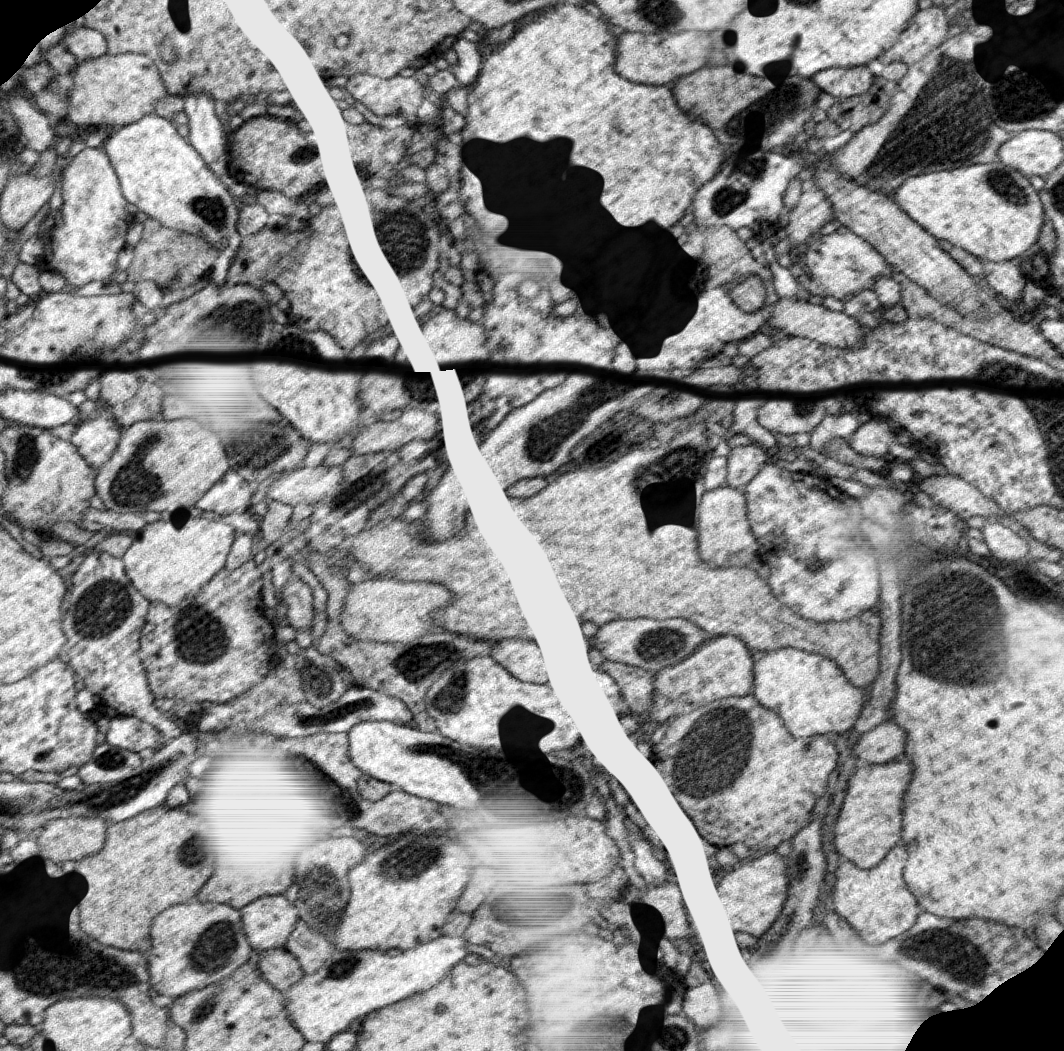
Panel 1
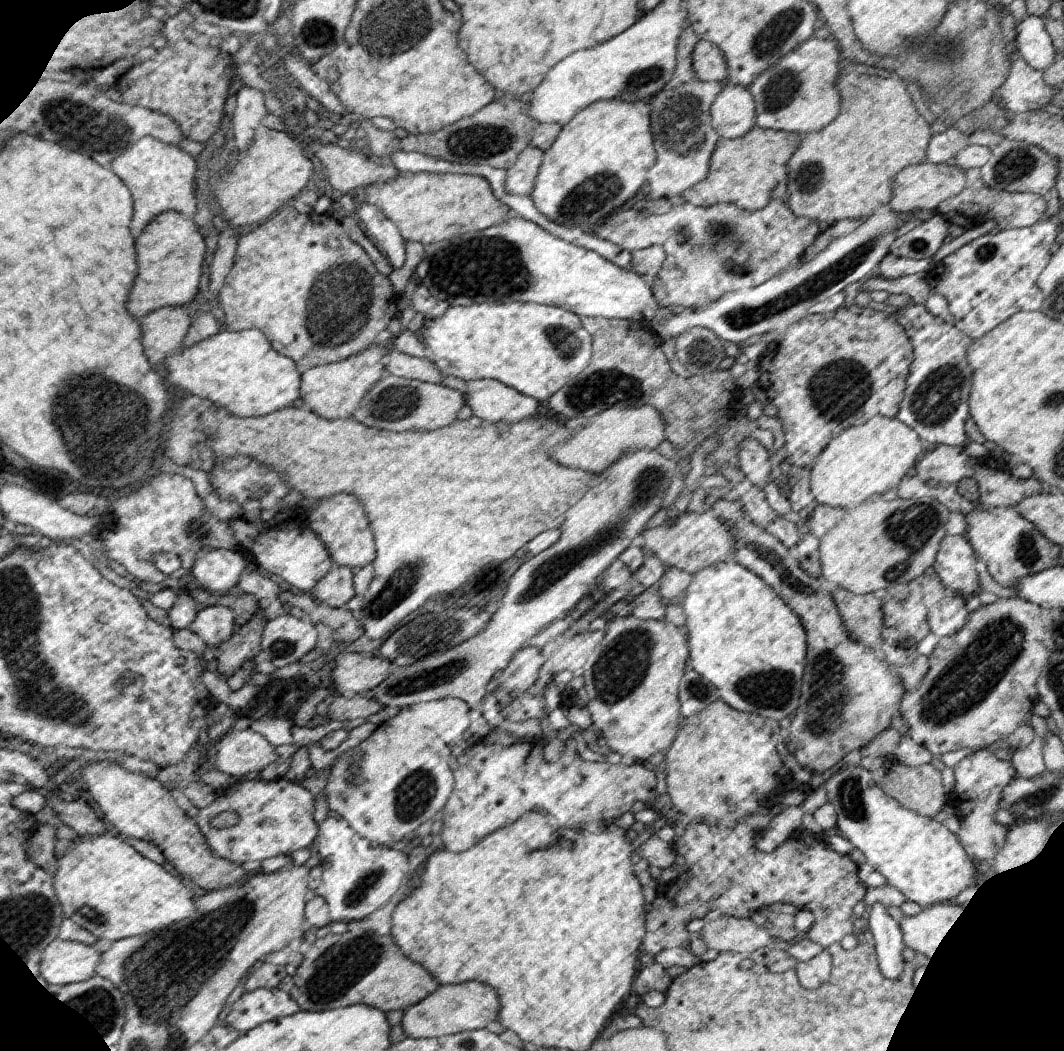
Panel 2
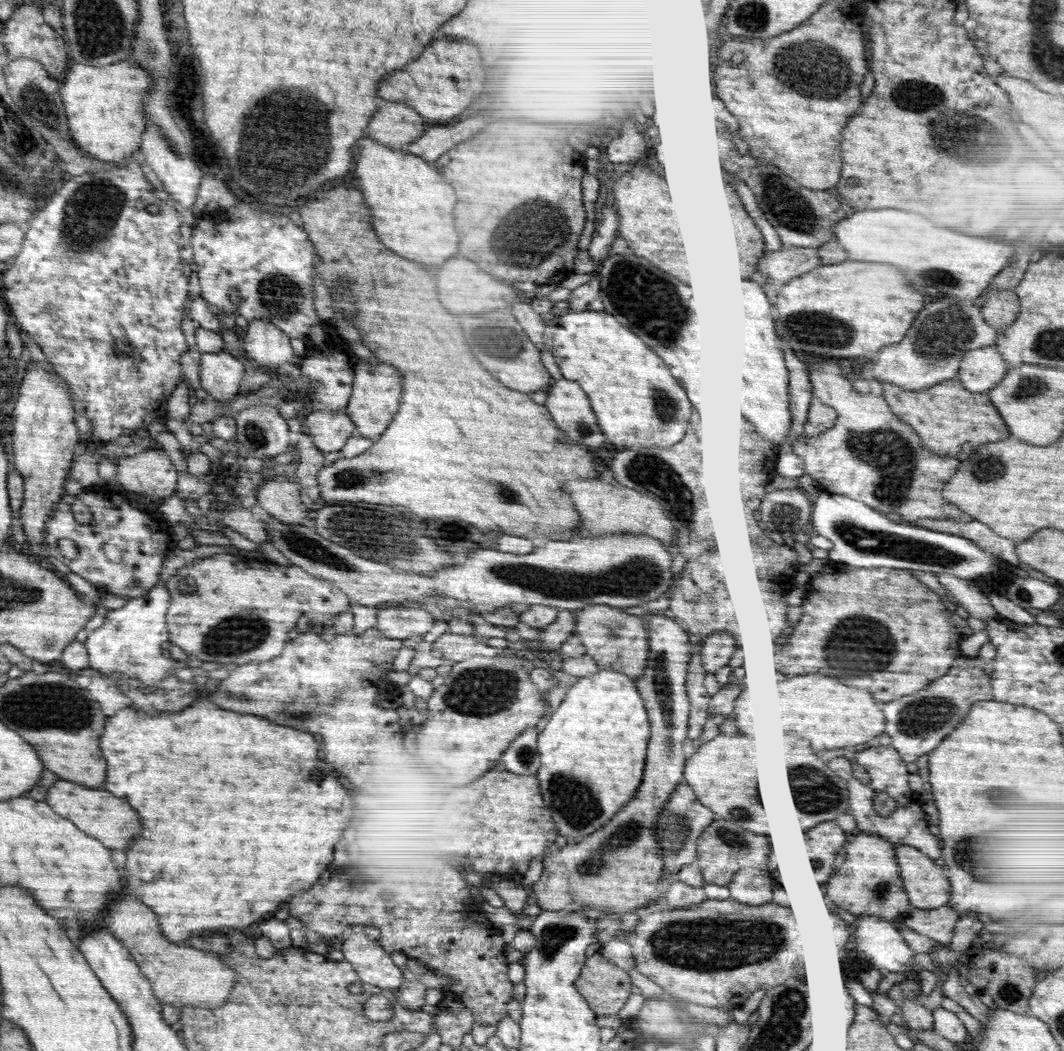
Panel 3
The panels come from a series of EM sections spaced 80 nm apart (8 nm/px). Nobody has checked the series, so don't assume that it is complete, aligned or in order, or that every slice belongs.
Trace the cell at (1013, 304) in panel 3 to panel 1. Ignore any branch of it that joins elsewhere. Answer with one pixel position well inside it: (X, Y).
(281, 970)

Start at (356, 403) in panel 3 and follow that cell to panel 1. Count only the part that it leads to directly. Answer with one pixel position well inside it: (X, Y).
(723, 537)

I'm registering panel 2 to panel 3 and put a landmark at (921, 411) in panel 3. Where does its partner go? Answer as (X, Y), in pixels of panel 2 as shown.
(716, 186)

